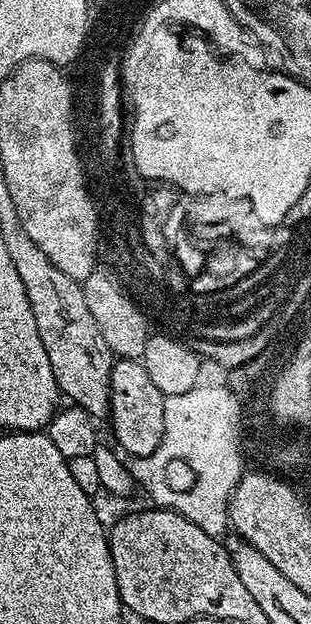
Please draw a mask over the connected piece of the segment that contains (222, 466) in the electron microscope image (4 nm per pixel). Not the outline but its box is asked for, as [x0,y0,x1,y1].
[130,383,246,537]

